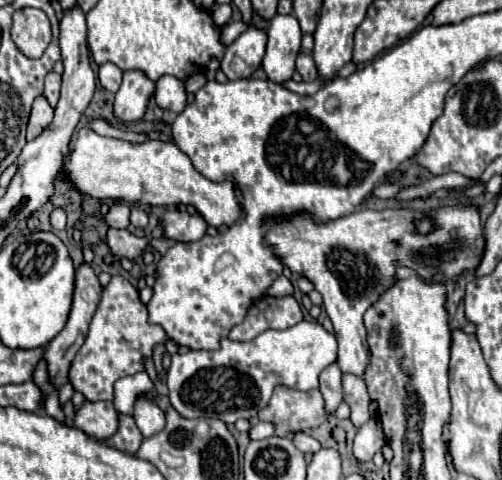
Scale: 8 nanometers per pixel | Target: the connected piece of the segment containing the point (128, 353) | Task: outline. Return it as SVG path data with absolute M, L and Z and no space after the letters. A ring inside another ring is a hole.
M113 276L109 286L103 288L101 302L89 324L89 334L69 368L69 380L91 402L113 400L113 384L123 376L145 370L143 360L153 354L155 344L163 344L165 340L165 330L147 322L147 308L141 304L129 280Z

